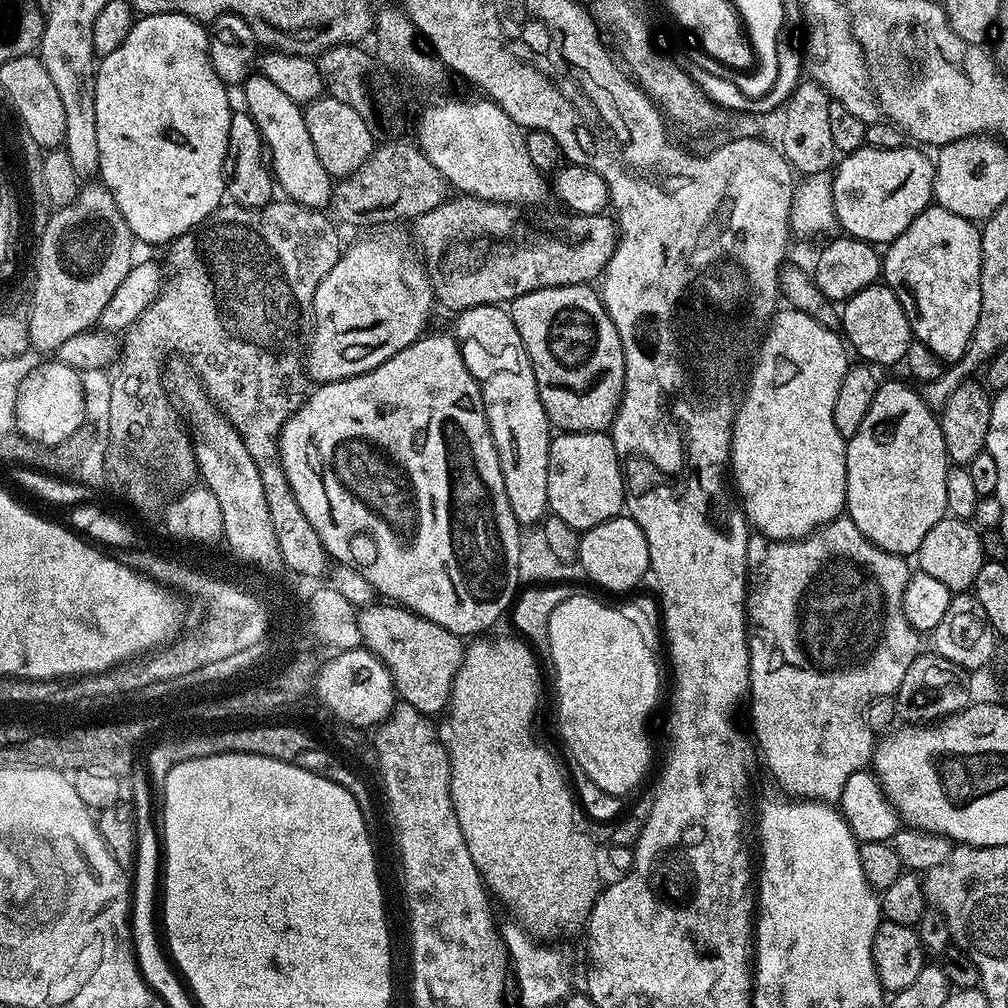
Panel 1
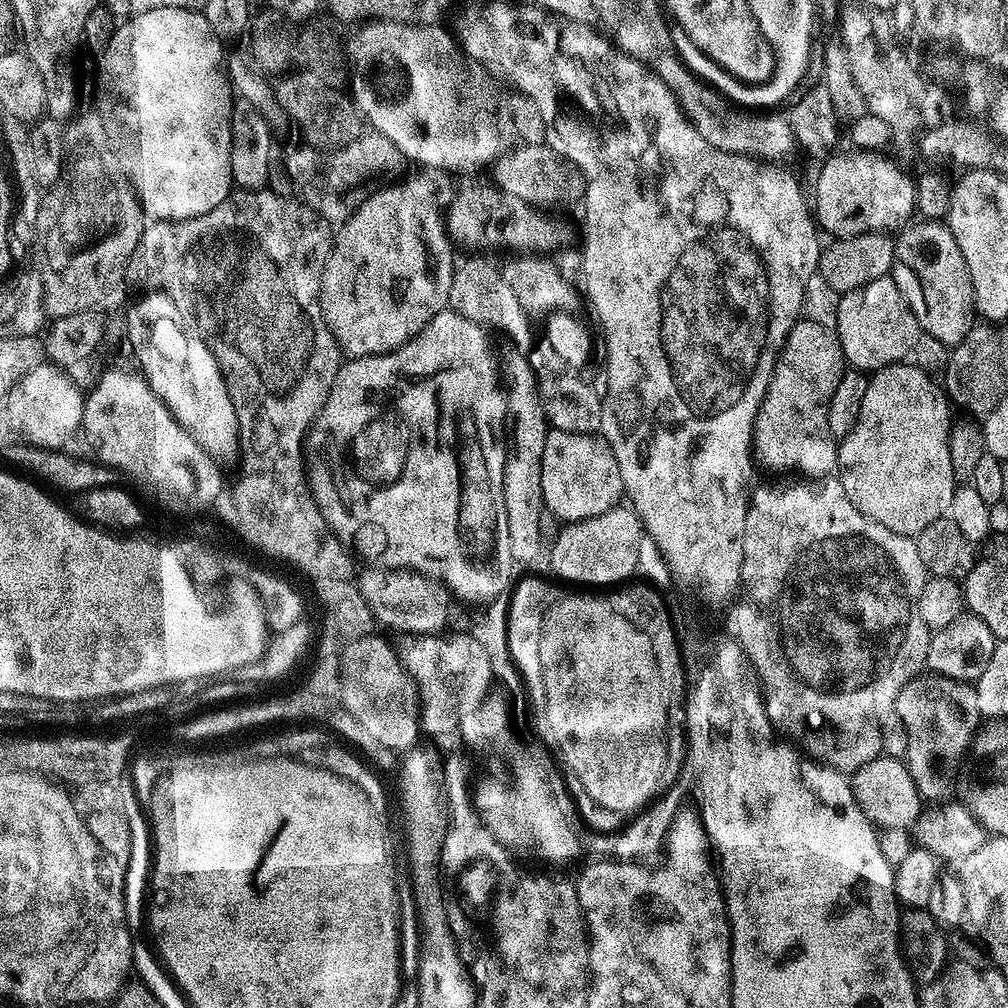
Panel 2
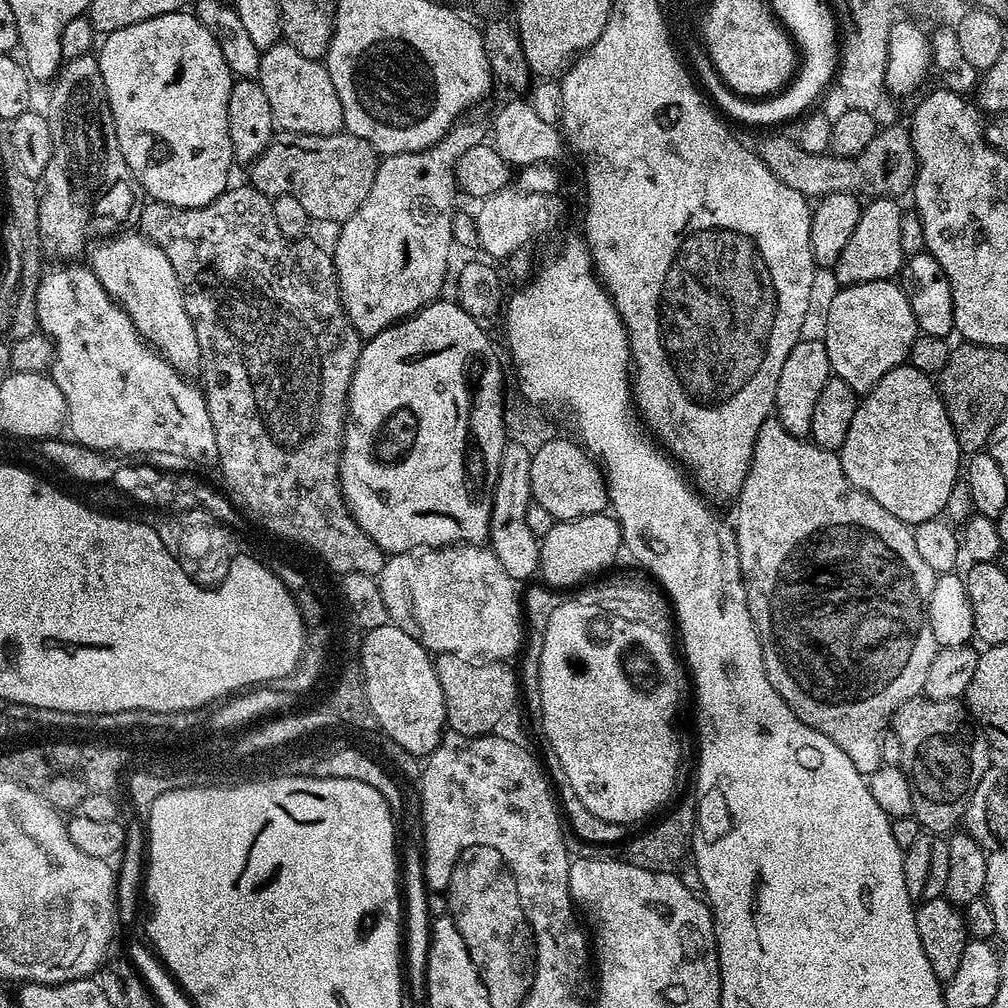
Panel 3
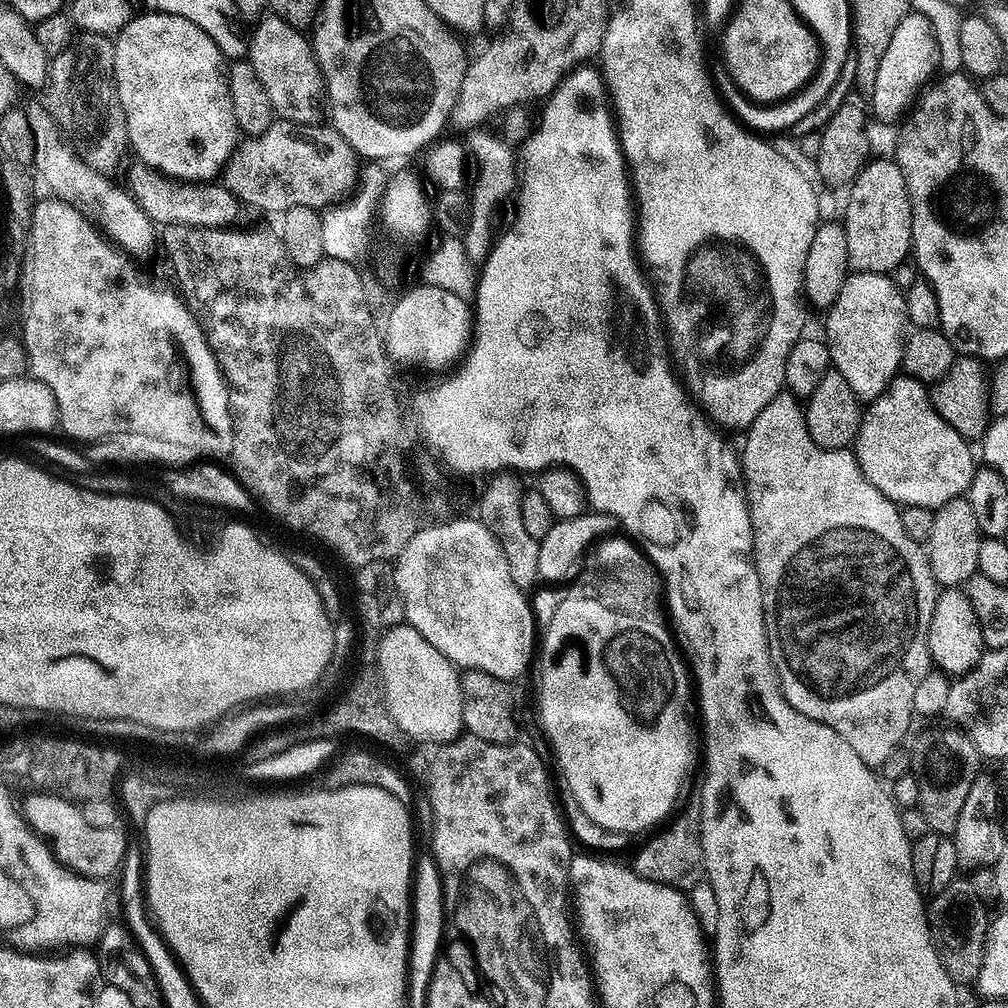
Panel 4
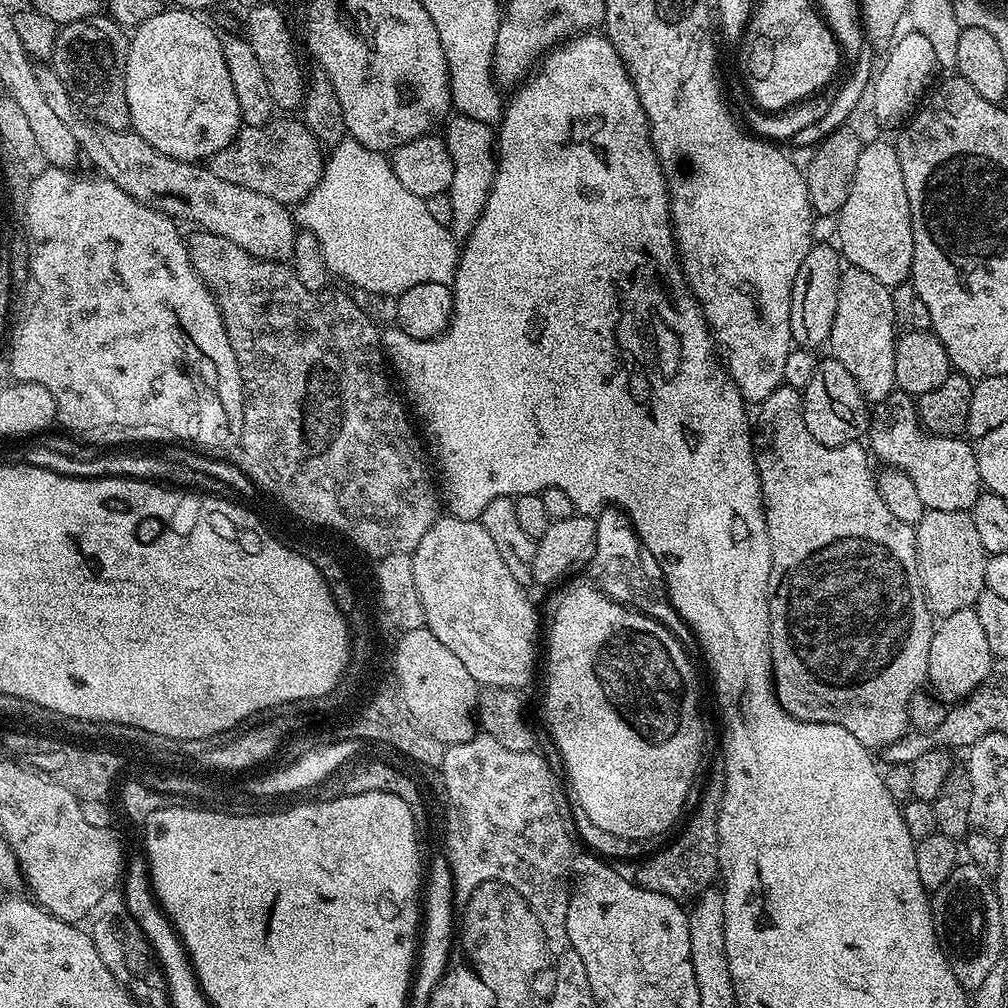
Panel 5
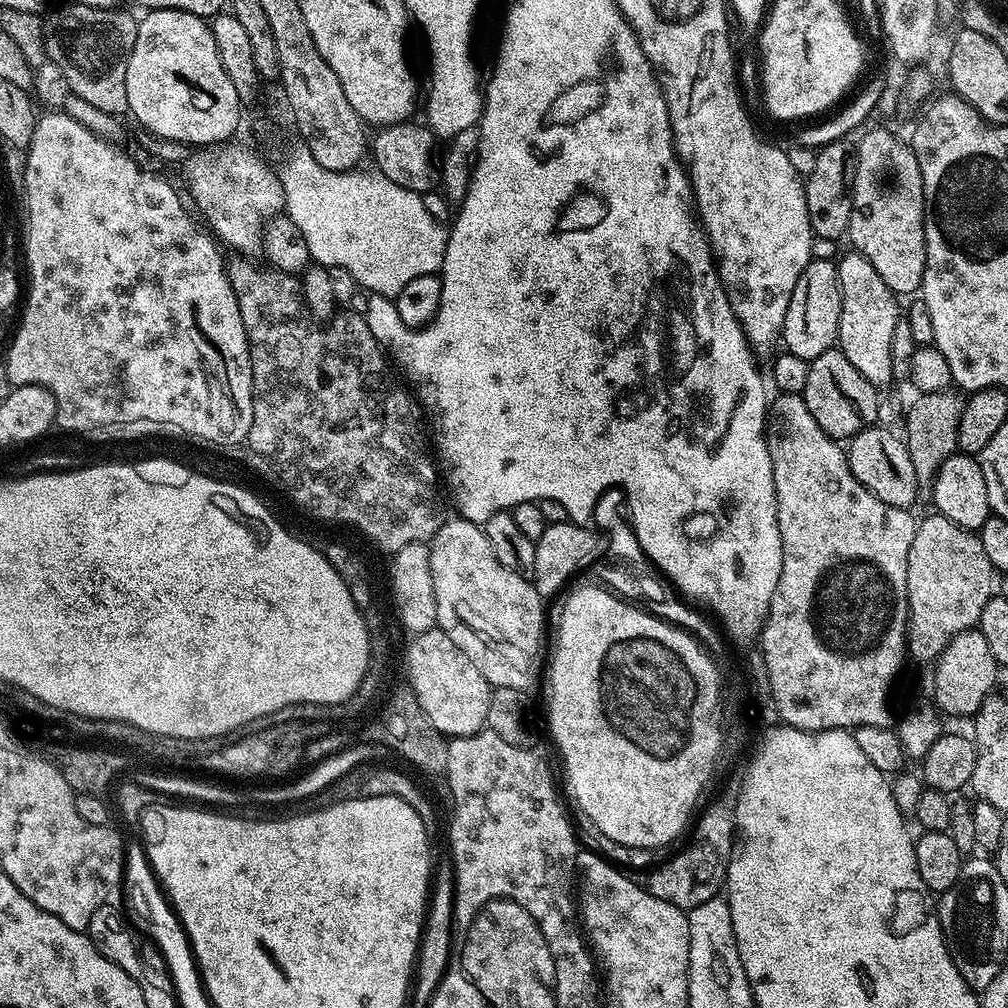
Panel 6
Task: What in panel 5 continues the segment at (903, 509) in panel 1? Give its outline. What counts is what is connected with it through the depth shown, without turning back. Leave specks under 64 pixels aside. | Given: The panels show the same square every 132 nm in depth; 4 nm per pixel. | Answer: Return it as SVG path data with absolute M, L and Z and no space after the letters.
M893 390L885 400L875 405L870 416L866 440L875 459L877 456L882 463L889 464L887 466L889 469L904 473L910 478L910 482L914 482L925 509L968 512L981 494L982 485L978 474L975 447L960 436L934 436L931 432L925 432L924 425L920 423L920 416L916 413L916 400L907 396L905 392Z

